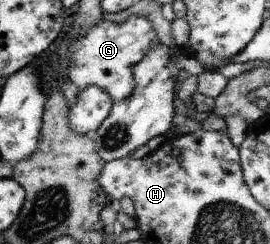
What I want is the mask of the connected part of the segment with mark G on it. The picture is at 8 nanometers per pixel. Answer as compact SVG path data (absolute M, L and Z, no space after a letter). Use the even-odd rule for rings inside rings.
M141 16L130 17L121 24L114 24L103 19L97 27L90 28L87 35L78 36L73 41L73 46L68 52L70 55L68 79L75 83L79 90L99 86L99 89L109 94L113 103L123 101L134 90L133 66L143 59L149 48L161 44L161 41L152 23Z

